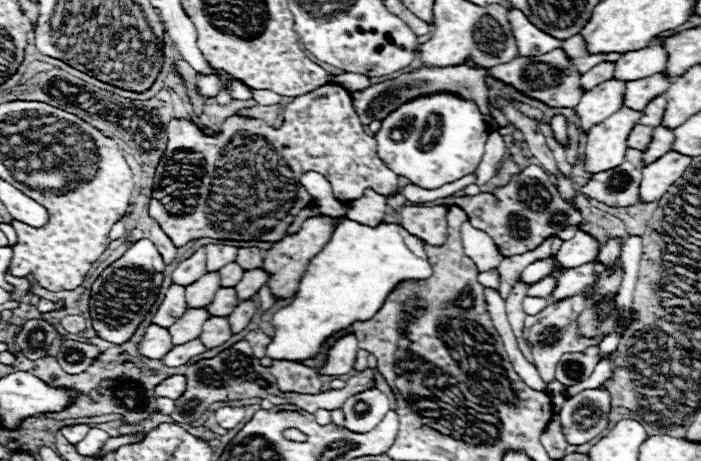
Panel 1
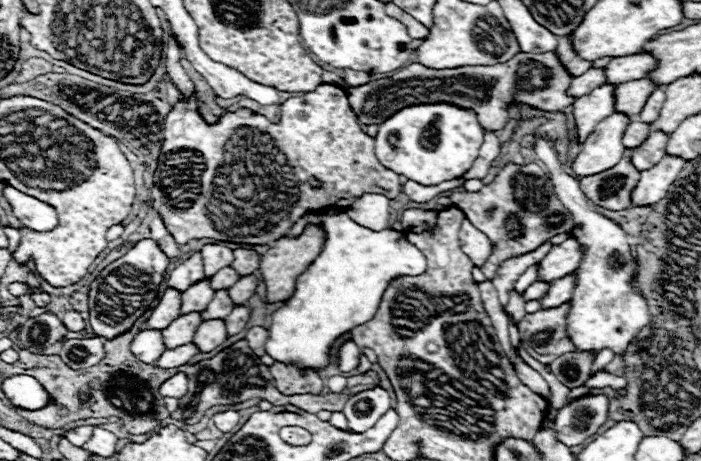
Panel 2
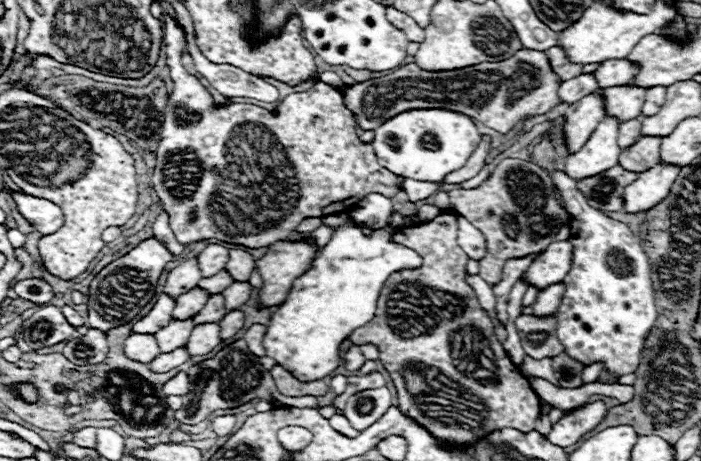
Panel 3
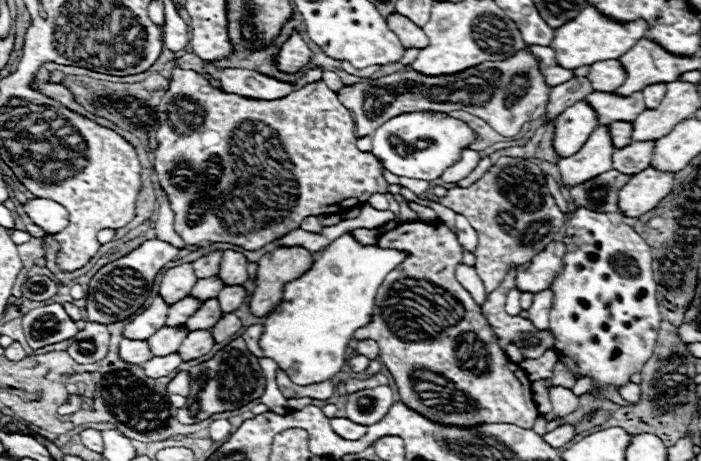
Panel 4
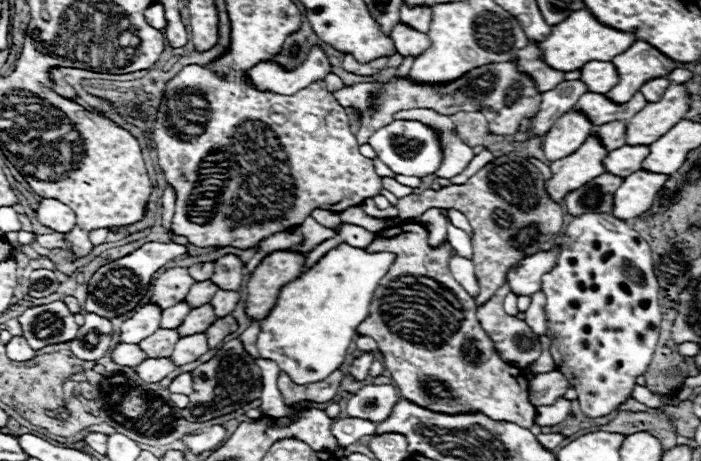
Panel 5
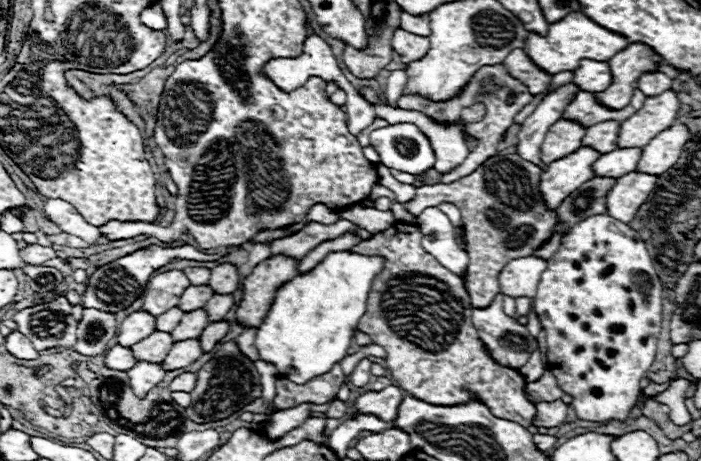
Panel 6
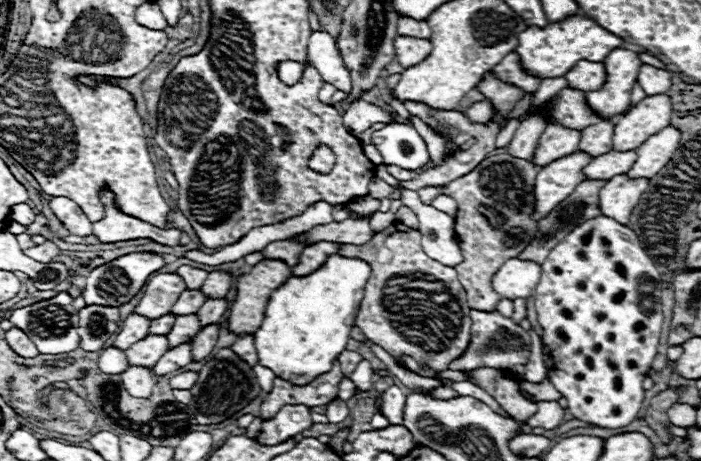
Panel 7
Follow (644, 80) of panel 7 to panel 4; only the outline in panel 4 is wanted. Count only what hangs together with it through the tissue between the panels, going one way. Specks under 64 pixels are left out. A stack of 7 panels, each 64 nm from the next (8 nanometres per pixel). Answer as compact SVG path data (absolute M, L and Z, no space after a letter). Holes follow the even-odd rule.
M652 84L652 86L646 86L644 90L644 102L646 102L646 108L652 110L654 106L658 106L666 94L666 84Z

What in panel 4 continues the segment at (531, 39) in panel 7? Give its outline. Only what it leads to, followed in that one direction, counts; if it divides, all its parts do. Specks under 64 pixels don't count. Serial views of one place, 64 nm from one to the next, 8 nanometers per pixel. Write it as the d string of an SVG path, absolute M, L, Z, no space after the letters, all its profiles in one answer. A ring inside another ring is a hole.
M588 6L586 10L582 10L578 14L578 18L574 18L572 22L568 22L568 24L554 30L554 40L552 40L550 48L556 50L558 64L572 70L572 68L578 68L578 66L590 66L598 60L616 60L616 58L620 58L644 36L644 32L648 28L650 28L650 22L646 22L644 18L622 24L622 22L616 22L616 20L608 18L598 8Z

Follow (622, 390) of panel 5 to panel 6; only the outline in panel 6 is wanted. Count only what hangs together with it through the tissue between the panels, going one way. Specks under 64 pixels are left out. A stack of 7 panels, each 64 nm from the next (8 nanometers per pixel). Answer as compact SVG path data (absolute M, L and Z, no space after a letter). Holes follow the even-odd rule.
M598 214L574 224L558 252L548 260L548 268L542 274L536 294L536 312L546 332L548 362L560 384L560 388L572 394L572 408L582 420L608 422L624 420L640 398L640 380L646 376L654 362L656 342L662 322L662 284L654 270L654 260L648 254L646 244L640 240L628 224Z

